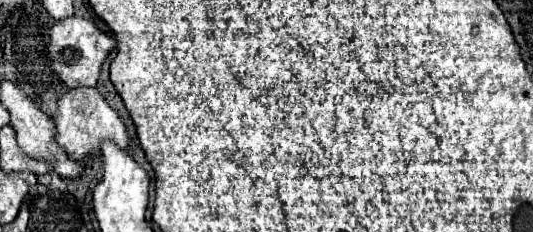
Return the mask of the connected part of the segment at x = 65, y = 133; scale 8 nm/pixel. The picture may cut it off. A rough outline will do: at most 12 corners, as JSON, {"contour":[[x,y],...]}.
{"contour":[[94,87],[58,99],[56,143],[84,159],[128,133]]}

